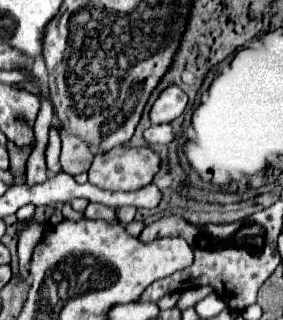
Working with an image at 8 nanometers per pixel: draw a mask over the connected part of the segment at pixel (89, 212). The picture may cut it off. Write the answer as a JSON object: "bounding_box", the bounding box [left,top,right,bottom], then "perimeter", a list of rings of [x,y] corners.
{"bounding_box":[85,204,117,222],"perimeter":[[[89,204],[87,210],[85,210],[85,216],[87,216],[89,220],[93,220],[93,218],[105,218],[105,222],[117,220],[115,212],[113,212],[109,206],[103,206],[103,204]]]}

